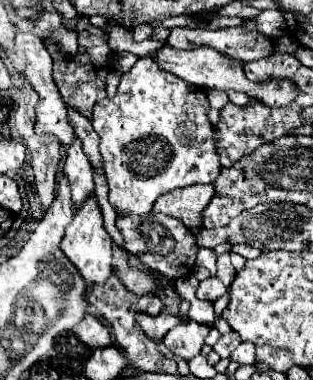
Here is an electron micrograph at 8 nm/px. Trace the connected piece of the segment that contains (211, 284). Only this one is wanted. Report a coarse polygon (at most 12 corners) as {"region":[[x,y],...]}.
{"region":[[218,275],[204,279],[196,291],[198,299],[216,301],[226,293]]}

